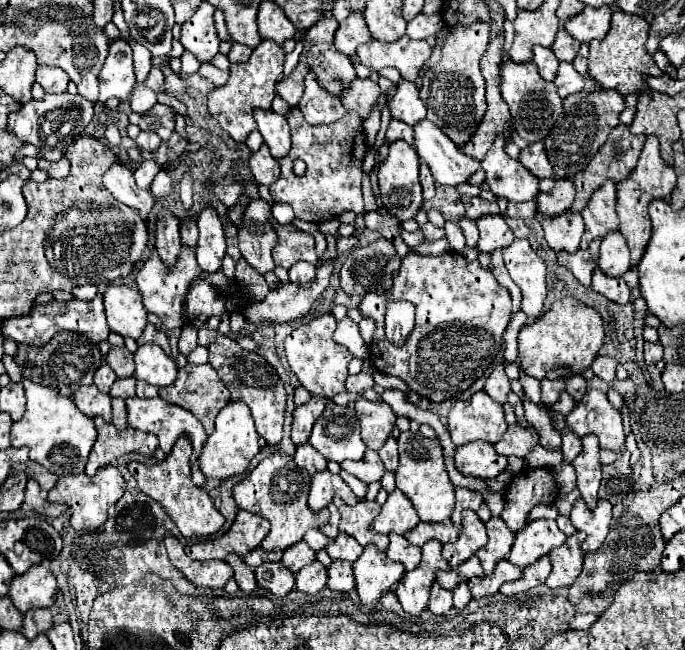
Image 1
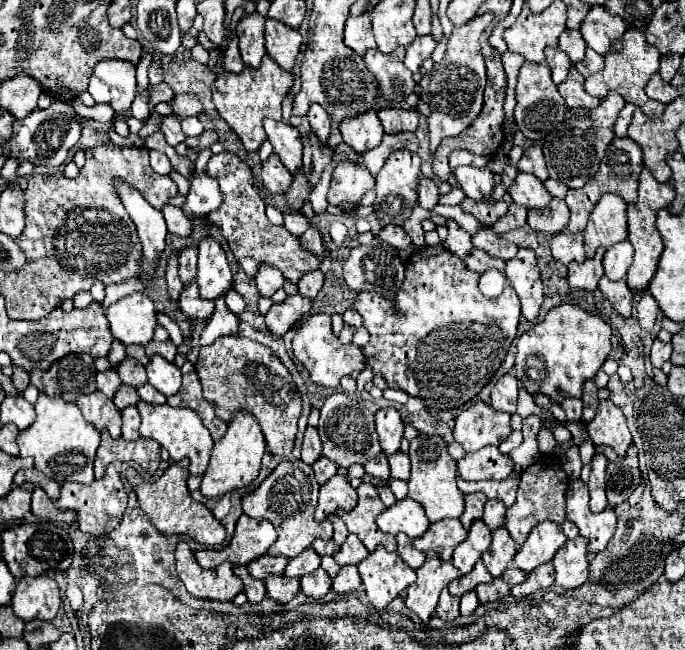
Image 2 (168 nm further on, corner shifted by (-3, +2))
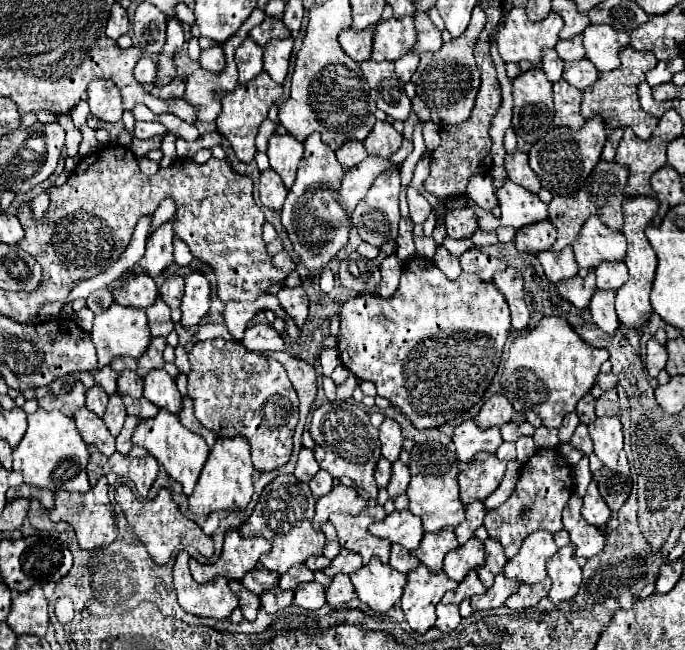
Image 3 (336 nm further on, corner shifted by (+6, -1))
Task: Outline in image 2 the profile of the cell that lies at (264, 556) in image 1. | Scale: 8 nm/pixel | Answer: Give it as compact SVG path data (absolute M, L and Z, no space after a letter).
M265 554L265 556L259 556L257 560L249 562L247 570L249 570L249 574L253 578L263 580L269 574L281 574L285 570L287 562L289 562L289 558L285 558L285 556L269 556L269 554Z

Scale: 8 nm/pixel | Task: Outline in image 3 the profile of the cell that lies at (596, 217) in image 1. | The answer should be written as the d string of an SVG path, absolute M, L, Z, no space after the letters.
M592 215L572 245L580 277L604 261L624 261L626 239L620 231L610 231L598 215Z

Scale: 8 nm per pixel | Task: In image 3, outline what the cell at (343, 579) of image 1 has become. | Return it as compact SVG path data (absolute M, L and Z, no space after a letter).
M340 573L332 579L330 587L326 589L326 601L332 609L338 609L342 605L346 605L350 599L354 599L356 593L354 593L354 587L350 583L350 577Z

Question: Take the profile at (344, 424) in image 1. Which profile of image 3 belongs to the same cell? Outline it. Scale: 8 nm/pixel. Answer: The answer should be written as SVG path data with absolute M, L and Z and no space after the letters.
M348 399L344 403L326 401L312 415L310 435L316 443L314 457L320 465L320 469L328 471L334 479L342 479L342 477L352 479L370 497L378 495L378 485L374 481L374 469L376 469L378 459L382 457L378 429L372 427L368 413L364 409L360 409L360 405L356 401L352 401L352 399Z

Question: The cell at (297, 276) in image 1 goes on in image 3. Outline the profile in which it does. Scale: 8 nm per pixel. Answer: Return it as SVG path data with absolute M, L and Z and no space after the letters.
M282 287L276 297L278 297L280 307L292 317L296 327L302 329L302 325L306 321L306 315L308 315L308 297L306 297L306 291L302 287L294 287L294 289Z

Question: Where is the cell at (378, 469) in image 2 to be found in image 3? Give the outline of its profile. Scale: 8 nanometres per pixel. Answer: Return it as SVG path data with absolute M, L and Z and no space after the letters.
M382 457L382 459L378 461L378 465L376 465L376 473L374 473L378 487L386 487L388 481L390 481L390 475L392 475L392 463L390 463L388 459Z

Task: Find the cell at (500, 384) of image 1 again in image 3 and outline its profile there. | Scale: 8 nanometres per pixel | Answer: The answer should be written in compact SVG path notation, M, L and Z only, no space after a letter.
M494 395L490 397L484 407L480 409L478 417L476 417L476 425L480 425L480 429L490 429L490 427L502 427L504 423L510 421L510 417L514 415L514 407L512 403L502 395Z

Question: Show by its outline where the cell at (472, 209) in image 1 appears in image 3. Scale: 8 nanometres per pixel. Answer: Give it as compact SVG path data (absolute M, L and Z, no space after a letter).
M458 207L458 209L450 209L446 213L446 233L452 239L472 237L476 229L478 229L476 215L470 207Z

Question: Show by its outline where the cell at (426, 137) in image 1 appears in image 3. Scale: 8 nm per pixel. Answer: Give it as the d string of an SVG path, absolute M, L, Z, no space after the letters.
M488 173L482 175L474 175L468 181L466 187L466 197L472 199L474 203L478 203L482 209L490 211L494 207L498 207L498 199L496 199L496 187L492 183L492 177Z

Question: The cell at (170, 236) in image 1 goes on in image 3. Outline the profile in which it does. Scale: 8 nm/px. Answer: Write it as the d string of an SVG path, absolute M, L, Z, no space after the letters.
M156 299L156 303L146 309L146 315L152 337L168 337L174 331L174 323L170 319L170 307L162 299Z

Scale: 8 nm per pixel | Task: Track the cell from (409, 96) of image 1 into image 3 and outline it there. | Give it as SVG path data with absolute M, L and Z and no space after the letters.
M376 121L372 133L364 139L364 147L368 155L376 155L382 159L388 159L392 153L400 149L402 135L386 121Z

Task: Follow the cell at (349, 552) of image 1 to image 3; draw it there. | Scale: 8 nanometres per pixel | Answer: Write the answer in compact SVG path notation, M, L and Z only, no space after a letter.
M342 549L340 555L332 561L332 565L324 569L324 573L326 573L328 577L334 577L334 575L338 575L338 573L348 573L348 575L350 575L350 573L358 571L360 567L362 567L362 559L360 559L360 555Z

